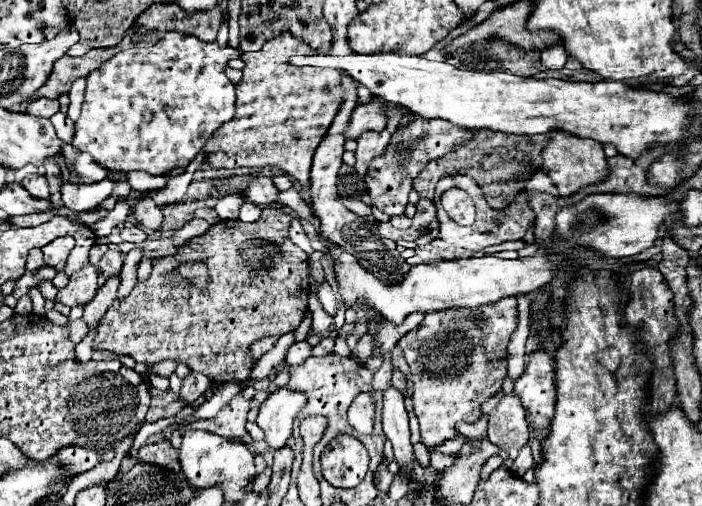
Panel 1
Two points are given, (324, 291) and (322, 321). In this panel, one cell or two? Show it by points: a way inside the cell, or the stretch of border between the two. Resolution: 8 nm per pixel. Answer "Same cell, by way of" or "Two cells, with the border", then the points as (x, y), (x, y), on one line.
Two cells, with the border (316, 293), (318, 299), (320, 300), (320, 303), (322, 304), (322, 307), (324, 308), (324, 311), (326, 311), (328, 315), (333, 316)

